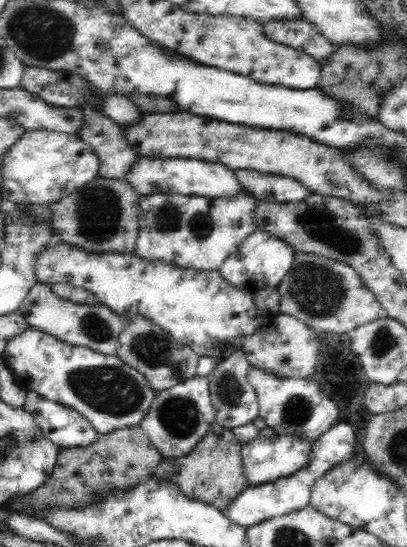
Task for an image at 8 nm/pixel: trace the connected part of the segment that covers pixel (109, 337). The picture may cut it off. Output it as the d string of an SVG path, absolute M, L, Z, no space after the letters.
M36 283L23 300L20 312L32 329L48 333L72 346L86 347L108 356L117 354L118 336L124 325L118 314L106 305L92 306L61 299L50 291L48 285Z

